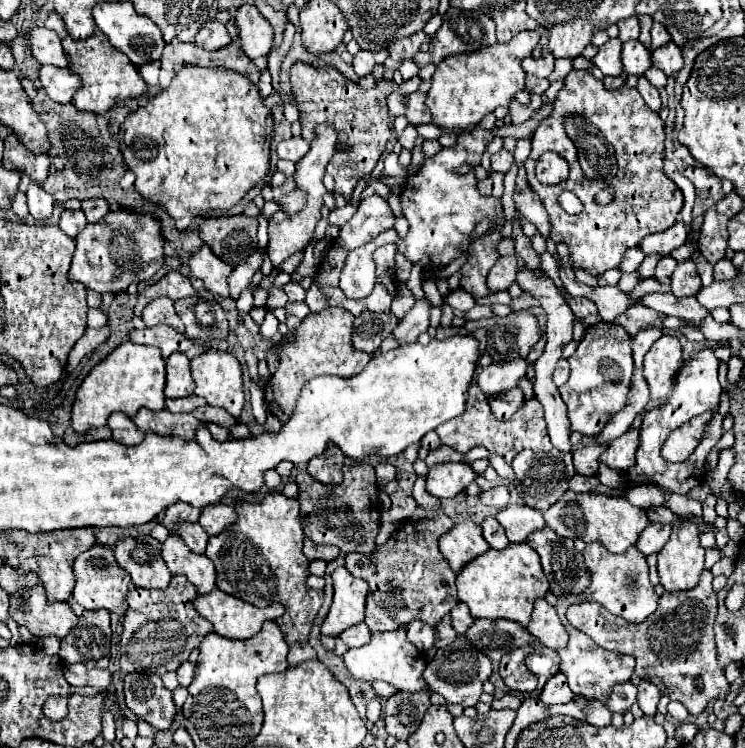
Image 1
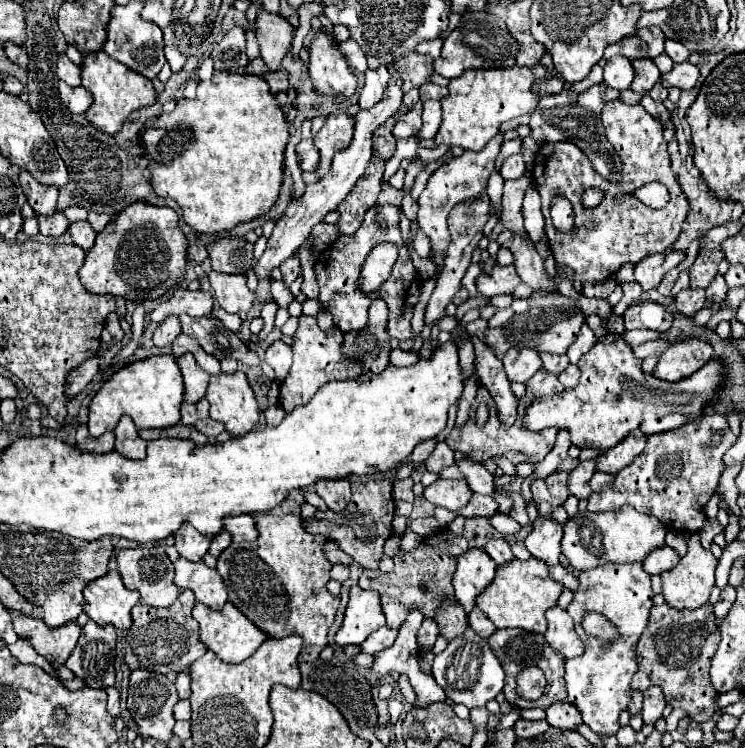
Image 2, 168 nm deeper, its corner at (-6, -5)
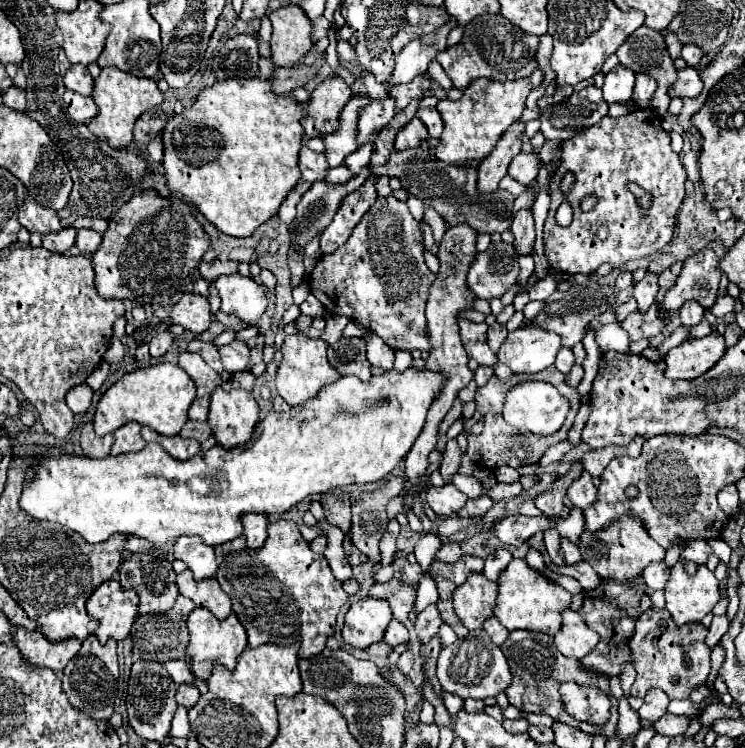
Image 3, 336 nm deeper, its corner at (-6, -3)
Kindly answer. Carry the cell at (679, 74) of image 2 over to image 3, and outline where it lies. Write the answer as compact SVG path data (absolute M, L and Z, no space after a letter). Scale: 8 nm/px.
M684 67L678 71L678 81L670 87L674 97L696 97L702 91L702 79L694 67Z

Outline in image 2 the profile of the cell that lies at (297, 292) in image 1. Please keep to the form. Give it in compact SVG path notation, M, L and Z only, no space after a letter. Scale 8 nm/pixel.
M272 281L272 297L278 301L280 307L286 307L294 299L290 289L282 281Z

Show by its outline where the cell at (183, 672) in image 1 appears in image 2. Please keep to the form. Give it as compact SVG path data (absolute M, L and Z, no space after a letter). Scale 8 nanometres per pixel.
M178 673L176 689L178 689L180 699L190 699L190 675L188 673Z

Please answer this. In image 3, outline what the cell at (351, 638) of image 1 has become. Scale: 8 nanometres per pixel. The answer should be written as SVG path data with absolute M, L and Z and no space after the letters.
M392 619L390 625L388 625L388 629L386 629L386 633L384 633L382 641L386 645L390 645L390 647L396 647L400 643L408 643L408 629L400 621Z

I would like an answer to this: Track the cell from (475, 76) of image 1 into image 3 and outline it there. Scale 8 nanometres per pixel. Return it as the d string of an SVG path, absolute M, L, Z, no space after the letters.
M532 77L516 81L474 79L458 101L440 99L436 109L442 115L444 133L436 147L436 157L452 165L462 165L466 159L484 159L494 149L500 135L508 129L508 125L512 125L522 115L522 111L526 109L524 105L526 95L532 89L534 89Z

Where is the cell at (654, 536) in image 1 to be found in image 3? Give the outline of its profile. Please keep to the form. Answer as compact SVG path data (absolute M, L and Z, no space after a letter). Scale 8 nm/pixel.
M660 561L660 563L652 563L648 565L644 571L642 571L642 577L646 581L646 585L654 591L654 589L664 589L666 581L668 581L668 575L670 575L670 567Z

